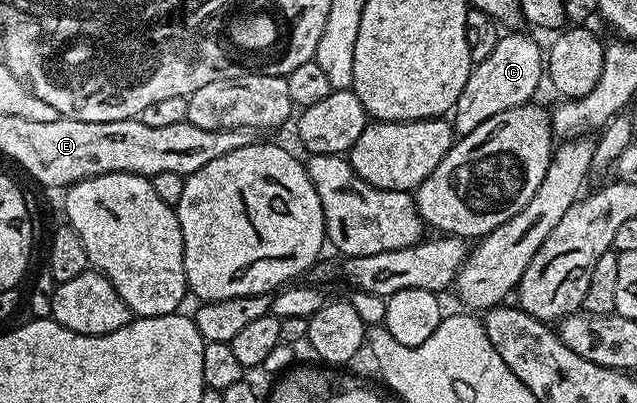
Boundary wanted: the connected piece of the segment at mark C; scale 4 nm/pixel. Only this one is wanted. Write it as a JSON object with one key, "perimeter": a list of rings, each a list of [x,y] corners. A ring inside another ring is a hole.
{"perimeter":[[[515,32],[512,36],[500,35],[497,46],[493,46],[493,54],[485,58],[485,62],[474,65],[465,82],[465,90],[461,90],[461,98],[457,98],[453,109],[453,132],[456,137],[467,136],[481,122],[489,122],[493,114],[505,114],[505,110],[513,110],[517,106],[528,103],[531,96],[539,88],[539,79],[545,76],[545,52],[531,36],[522,36]]]}

